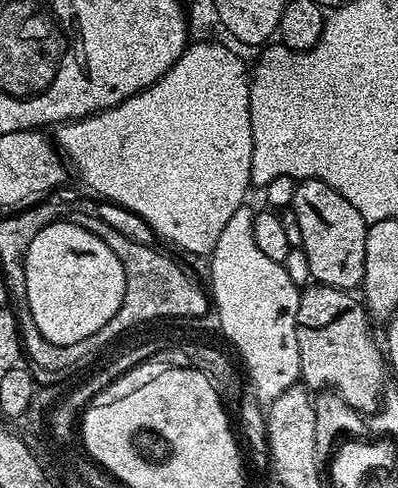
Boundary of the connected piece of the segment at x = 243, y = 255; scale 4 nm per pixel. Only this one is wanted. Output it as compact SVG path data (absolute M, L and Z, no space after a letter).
M241 206L226 221L226 227L213 246L212 288L210 300L214 312L220 315L220 328L228 340L240 351L248 367L250 387L260 403L267 406L277 400L286 389L300 380L298 362L298 302L301 289L295 284L284 264L266 258L254 242L254 218L256 212Z

